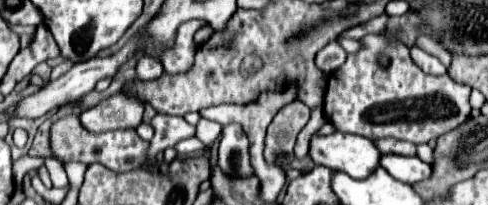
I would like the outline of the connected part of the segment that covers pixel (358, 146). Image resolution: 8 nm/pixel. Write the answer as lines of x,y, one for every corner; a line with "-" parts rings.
332,133
328,137
312,135
310,157
316,165
344,171
354,179
366,179
378,169
382,153
362,135

